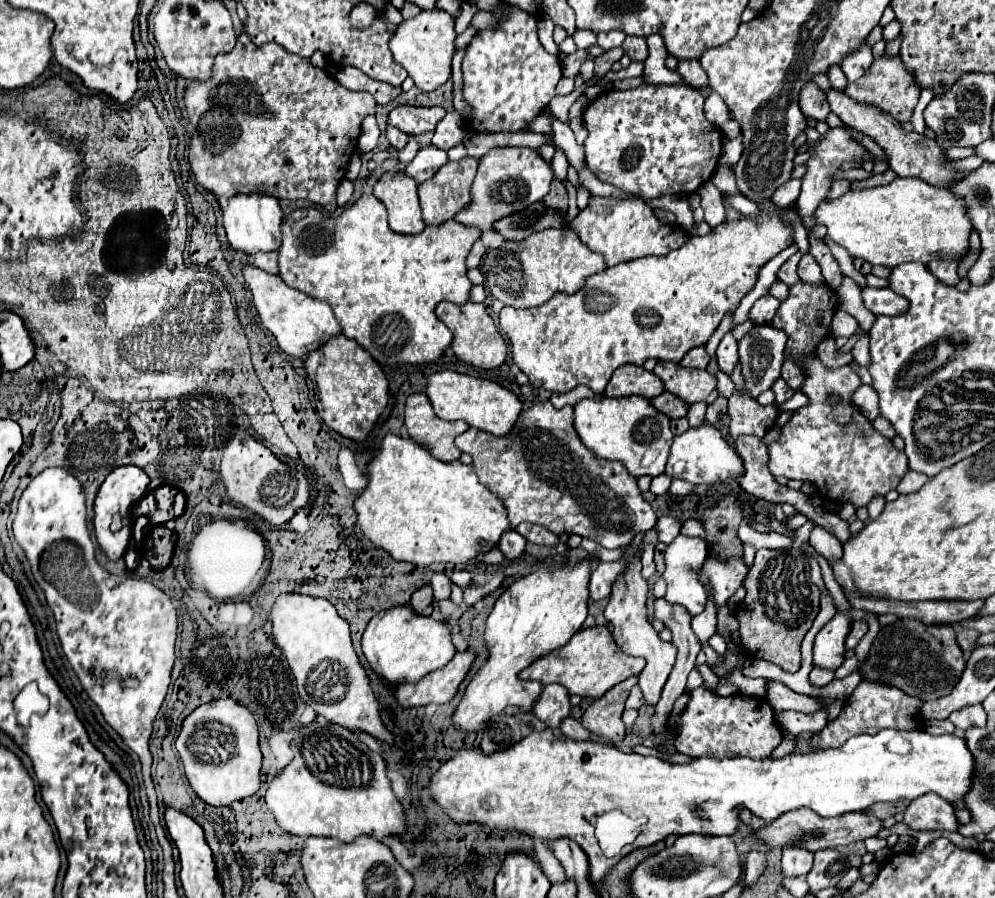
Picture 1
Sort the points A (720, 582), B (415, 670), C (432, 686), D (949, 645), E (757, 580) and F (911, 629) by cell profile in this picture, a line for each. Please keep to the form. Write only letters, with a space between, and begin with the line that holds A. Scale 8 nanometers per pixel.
A
B
C
D F
E

